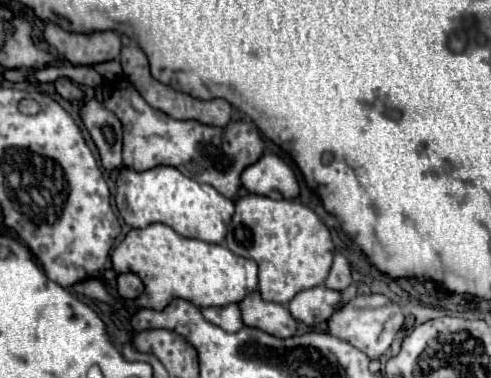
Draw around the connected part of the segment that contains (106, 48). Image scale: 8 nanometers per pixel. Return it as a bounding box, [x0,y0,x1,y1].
[45,23,121,65]

